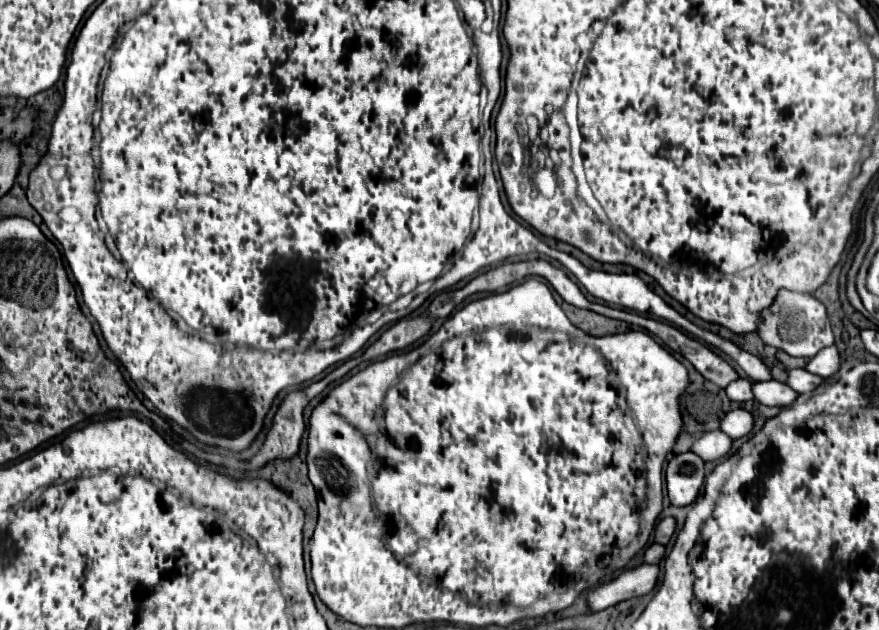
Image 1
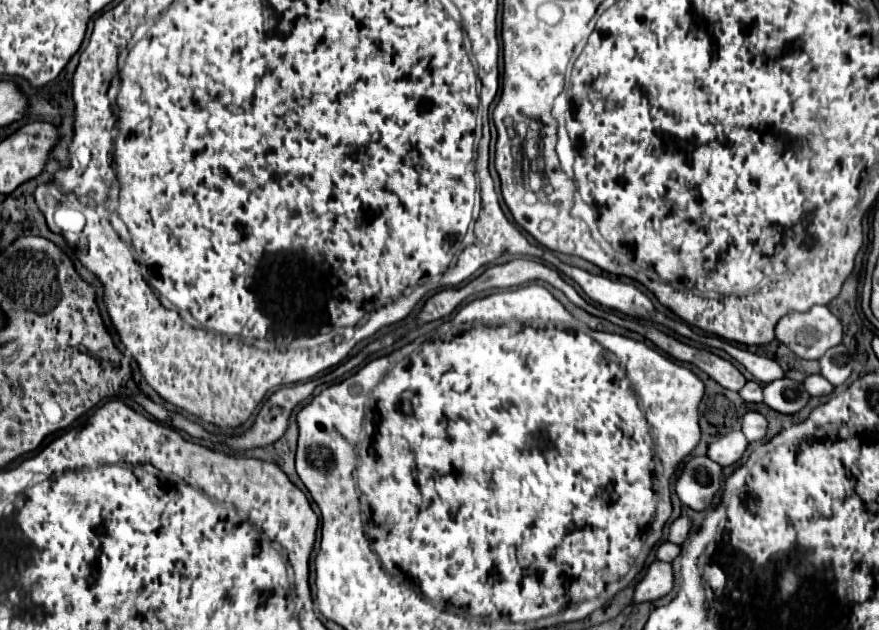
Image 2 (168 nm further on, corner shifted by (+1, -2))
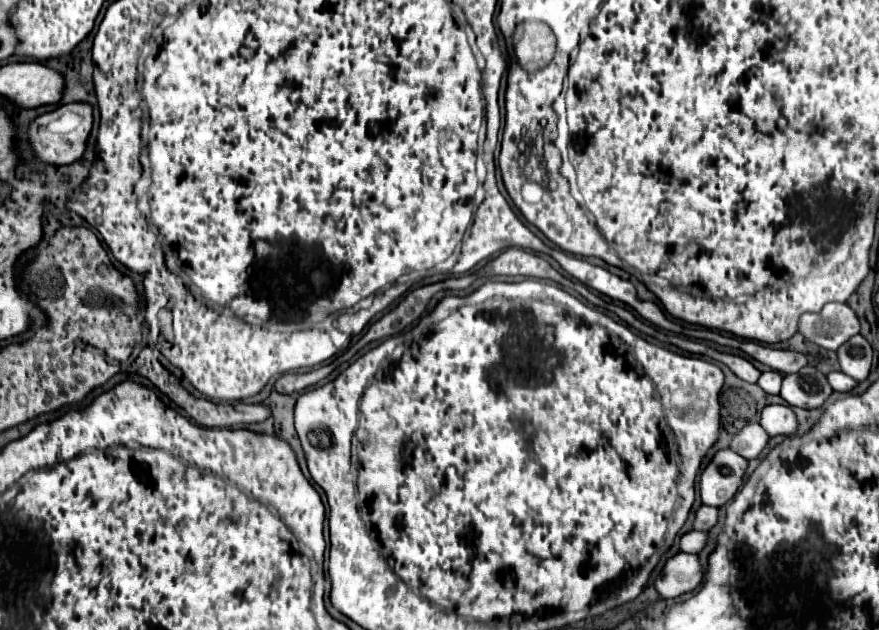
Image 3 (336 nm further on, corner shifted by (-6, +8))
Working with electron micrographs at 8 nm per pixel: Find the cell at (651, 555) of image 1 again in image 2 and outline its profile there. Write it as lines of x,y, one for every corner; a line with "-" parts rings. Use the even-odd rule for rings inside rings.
665,542
665,544
661,544
659,548
657,548
657,552
655,552
655,556
657,556
657,560
663,560
663,562
671,562
677,554
679,554
679,546
677,544
671,544
671,542

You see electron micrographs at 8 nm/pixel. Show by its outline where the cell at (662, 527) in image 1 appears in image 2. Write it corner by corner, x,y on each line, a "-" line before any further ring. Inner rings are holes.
679,516
677,520
673,520
673,522
671,522
667,540
669,540
669,542
673,542
673,544
683,544
683,540
685,540
685,538
687,538
687,534
689,534
689,528
691,528
689,518
687,518
687,516

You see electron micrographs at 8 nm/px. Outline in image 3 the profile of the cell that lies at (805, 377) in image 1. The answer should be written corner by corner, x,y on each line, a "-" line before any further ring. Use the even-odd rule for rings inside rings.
830,372
828,374
828,382
836,392
850,392
858,382
850,376
846,376
844,372

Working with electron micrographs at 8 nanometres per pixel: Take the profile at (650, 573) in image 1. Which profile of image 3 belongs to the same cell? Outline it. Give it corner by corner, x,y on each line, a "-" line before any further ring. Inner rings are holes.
676,554
670,558
656,578
654,586
664,600
674,600
686,592
692,592
704,578
704,568
696,554

